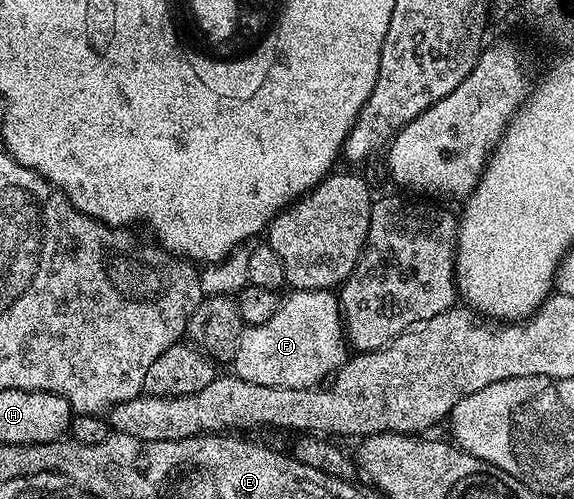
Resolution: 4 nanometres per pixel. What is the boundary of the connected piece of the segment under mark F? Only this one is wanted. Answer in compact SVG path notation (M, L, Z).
M298 289L289 294L270 320L242 331L234 362L240 381L266 387L315 389L348 360L350 346L337 294L327 289Z

